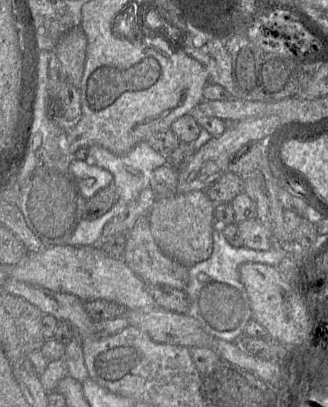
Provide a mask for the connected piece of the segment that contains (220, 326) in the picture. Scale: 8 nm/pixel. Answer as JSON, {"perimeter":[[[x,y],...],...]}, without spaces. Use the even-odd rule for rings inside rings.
{"perimeter":[[[215,221],[211,256],[189,268],[189,282],[184,291],[190,302],[187,315],[196,319],[209,336],[231,343],[236,342],[244,334],[248,322],[253,319],[247,291],[240,281],[239,267],[249,262],[277,267],[286,256],[286,250],[275,244],[267,251],[235,248],[228,243],[221,226]]]}

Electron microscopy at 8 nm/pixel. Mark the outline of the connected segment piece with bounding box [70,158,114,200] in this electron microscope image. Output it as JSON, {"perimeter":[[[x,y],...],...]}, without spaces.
{"perimeter":[[[74,158],[70,163],[70,171],[74,175],[81,195],[90,200],[100,190],[113,185],[113,175],[91,162]]]}

